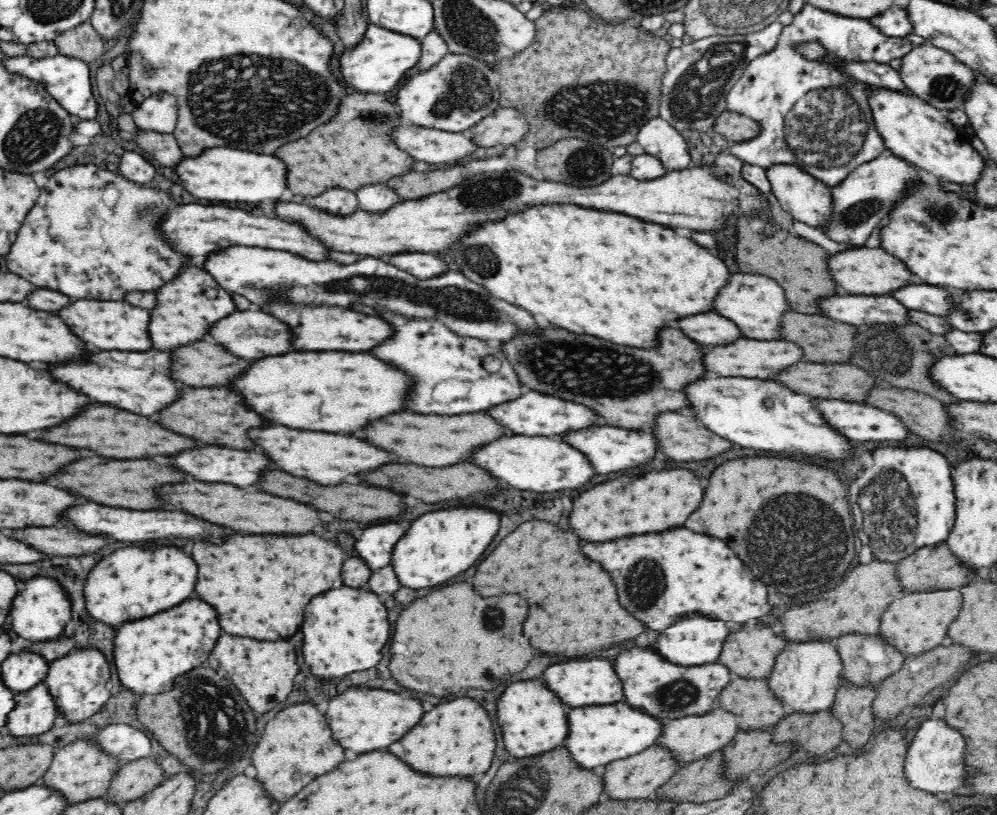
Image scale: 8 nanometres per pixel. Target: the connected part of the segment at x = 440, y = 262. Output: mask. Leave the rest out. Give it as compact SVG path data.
M432 253L396 254L386 257L386 260L420 279L440 276L451 270L446 260Z

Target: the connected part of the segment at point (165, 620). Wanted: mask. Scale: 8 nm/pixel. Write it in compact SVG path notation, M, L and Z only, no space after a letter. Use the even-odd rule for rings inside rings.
M194 598L170 610L164 610L152 618L144 618L140 622L128 622L120 626L112 642L114 666L120 676L120 682L134 694L168 692L178 676L196 668L194 660L198 654L200 654L200 666L208 660L206 654L212 652L218 636L220 636L220 626L216 622L216 612L206 602Z

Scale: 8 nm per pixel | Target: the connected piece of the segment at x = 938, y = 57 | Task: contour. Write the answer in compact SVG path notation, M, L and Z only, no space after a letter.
M925 44L918 45L902 58L902 66L898 71L906 85L922 101L941 110L943 113L964 107L964 102L973 94L974 86L981 81L976 78L976 72L966 63L960 62L956 55L940 47Z

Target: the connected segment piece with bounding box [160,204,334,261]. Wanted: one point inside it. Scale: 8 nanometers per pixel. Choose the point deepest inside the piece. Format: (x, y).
(198, 230)

